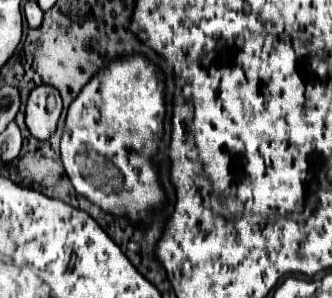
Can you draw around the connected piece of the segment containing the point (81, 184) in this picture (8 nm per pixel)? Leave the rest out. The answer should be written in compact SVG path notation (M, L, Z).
M134 55L114 59L114 63L102 69L70 105L62 133L62 165L76 193L84 195L104 211L114 215L128 215L132 221L142 221L148 217L150 209L160 207L164 201L164 191L150 159L154 157L156 143L162 139L164 113L164 77L144 57Z

